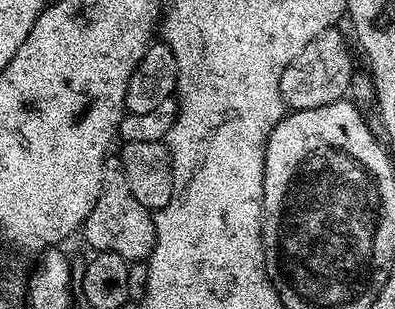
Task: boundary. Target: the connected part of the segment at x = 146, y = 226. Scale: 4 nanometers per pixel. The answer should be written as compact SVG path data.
M107 155L104 159L100 195L96 195L96 207L92 207L80 233L81 236L86 236L87 243L92 247L91 250L120 255L128 263L146 261L149 258L152 247L156 243L154 213L140 207L139 201L133 197L128 187L128 179L124 179L124 163L121 156Z

